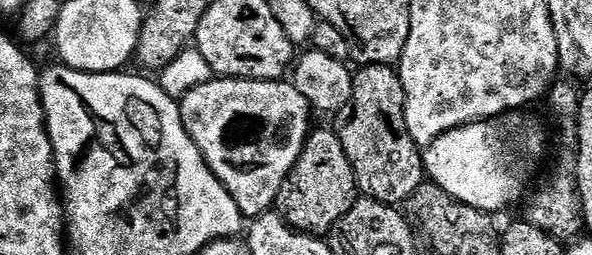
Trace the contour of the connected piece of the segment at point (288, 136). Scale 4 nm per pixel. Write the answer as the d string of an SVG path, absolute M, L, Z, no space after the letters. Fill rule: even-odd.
M214 77L199 85L199 89L191 89L191 93L179 100L179 106L187 133L203 153L206 165L216 173L217 180L231 193L242 216L256 217L270 210L276 204L287 173L299 161L309 139L311 108L307 97L289 81Z

